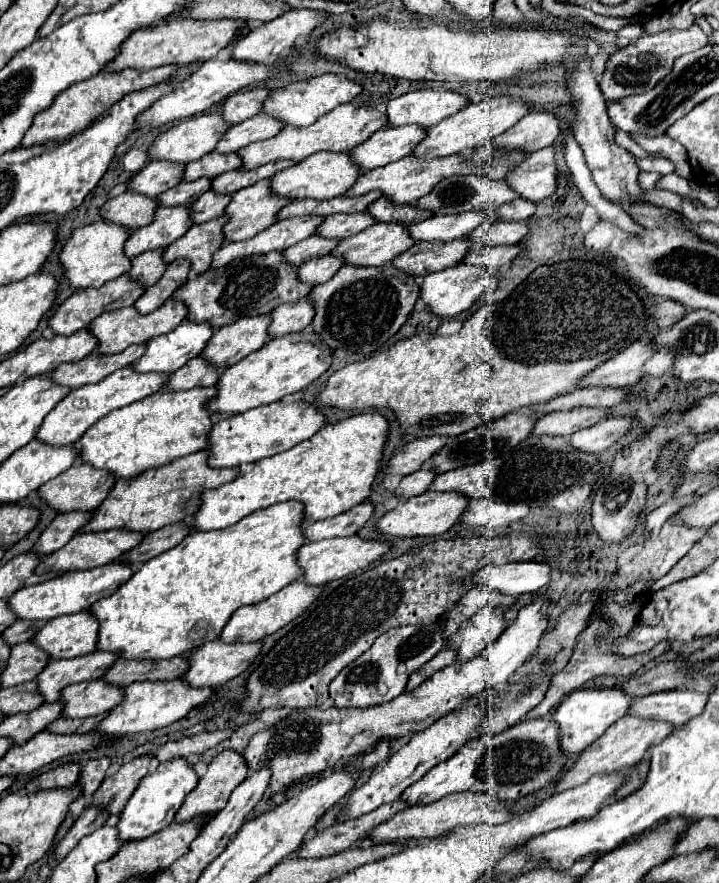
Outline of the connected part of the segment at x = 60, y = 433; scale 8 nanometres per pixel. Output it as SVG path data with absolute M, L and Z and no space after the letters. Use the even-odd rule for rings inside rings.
M131 366L121 368L107 376L105 380L97 384L89 384L83 388L75 388L69 396L65 396L43 420L37 438L43 442L51 442L51 446L63 446L63 444L75 444L99 418L103 418L107 412L117 410L121 406L127 406L135 400L143 400L155 392L161 392L169 380L169 374L139 374L131 370Z

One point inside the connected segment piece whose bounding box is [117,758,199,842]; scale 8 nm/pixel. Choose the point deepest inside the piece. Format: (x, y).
(153, 805)

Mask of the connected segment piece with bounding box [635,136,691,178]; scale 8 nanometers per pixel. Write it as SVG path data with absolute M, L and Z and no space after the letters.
M635 136L635 142L639 146L643 146L647 152L661 152L665 158L669 158L671 162L675 162L679 176L683 176L683 178L691 176L689 162L687 162L687 152L673 138L669 138L669 136L659 136L659 138L645 138L645 136L641 138L641 136Z

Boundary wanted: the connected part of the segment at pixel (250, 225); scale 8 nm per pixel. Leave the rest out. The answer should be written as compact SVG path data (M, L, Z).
M259 180L233 194L233 200L225 210L229 216L229 224L223 228L225 242L247 240L279 222L279 210L287 206L291 198L275 198L267 182L271 180Z

